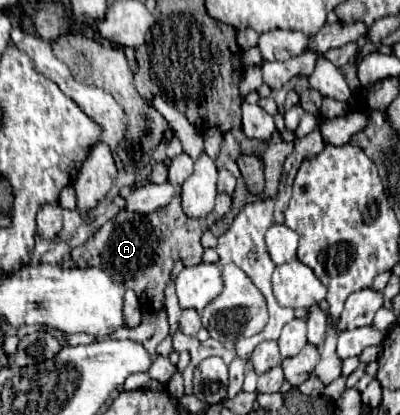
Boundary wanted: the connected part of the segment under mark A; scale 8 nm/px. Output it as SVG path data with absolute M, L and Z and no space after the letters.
M218 194L216 196L216 208L204 216L204 218L188 218L182 212L180 206L180 196L174 196L174 200L148 214L148 216L138 216L128 210L120 210L116 218L112 218L110 232L108 226L104 226L98 236L94 234L84 242L82 246L72 250L72 258L76 266L88 268L88 266L100 266L112 274L116 282L124 282L126 288L136 290L136 296L140 298L142 306L148 310L162 310L164 308L164 288L170 278L170 270L176 260L180 260L186 266L194 266L202 262L202 244L200 236L204 230L208 230L214 222L218 222L232 206L232 198L228 194Z

